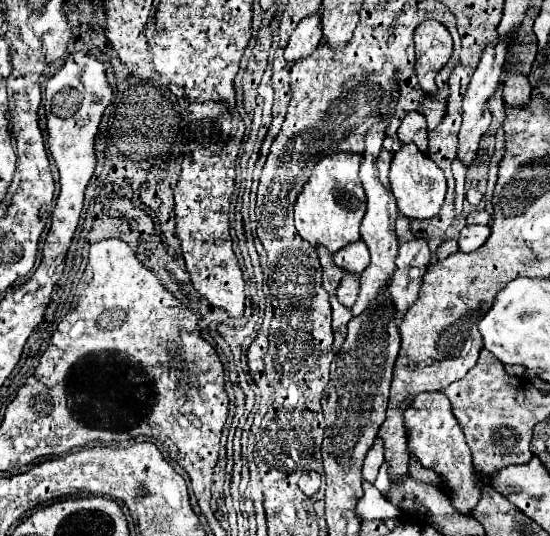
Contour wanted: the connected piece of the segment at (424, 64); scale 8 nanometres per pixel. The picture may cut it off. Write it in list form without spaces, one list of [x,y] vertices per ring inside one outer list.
[[[422,21],[414,31],[416,45],[416,77],[418,85],[426,95],[436,97],[438,85],[436,75],[450,61],[452,37],[448,29],[438,21]]]

